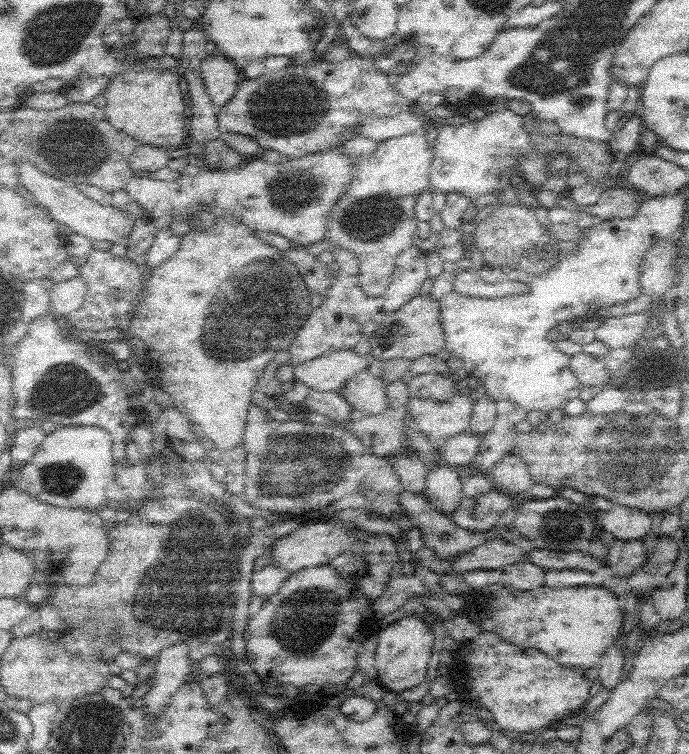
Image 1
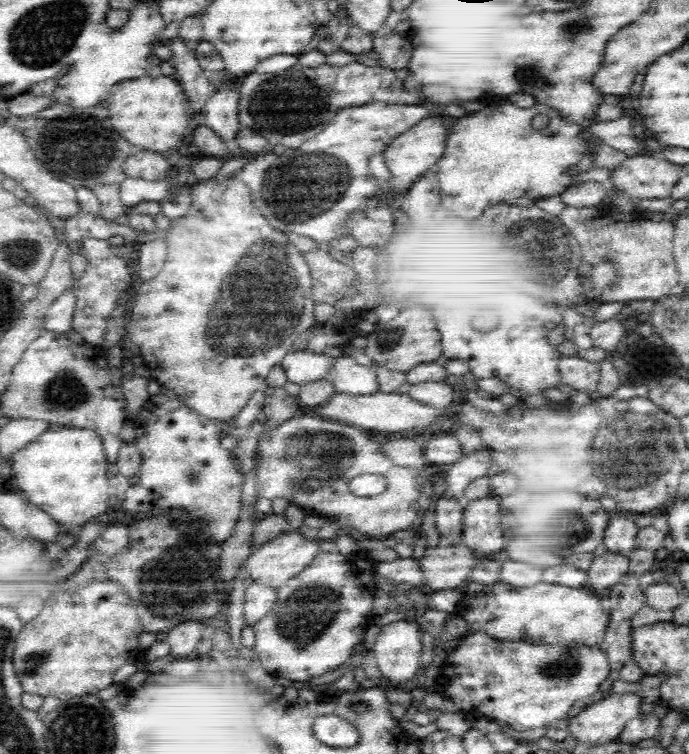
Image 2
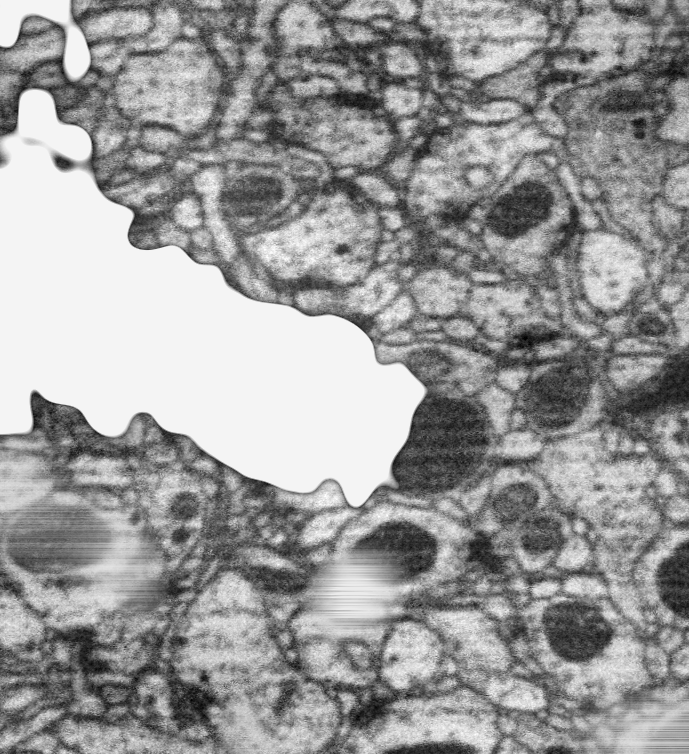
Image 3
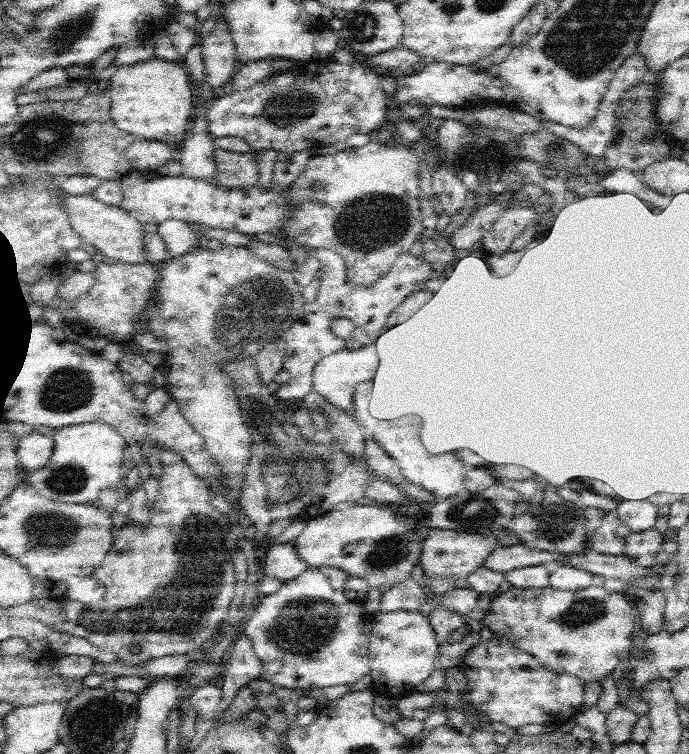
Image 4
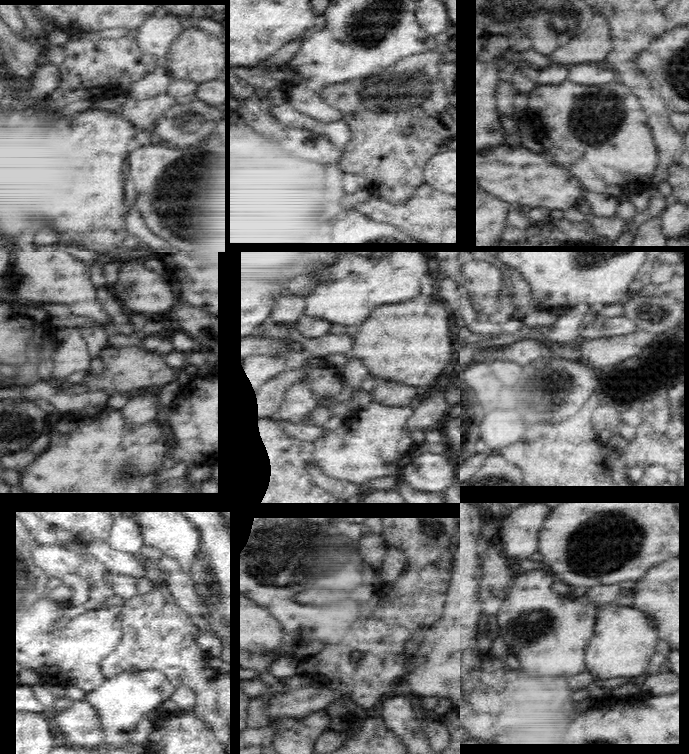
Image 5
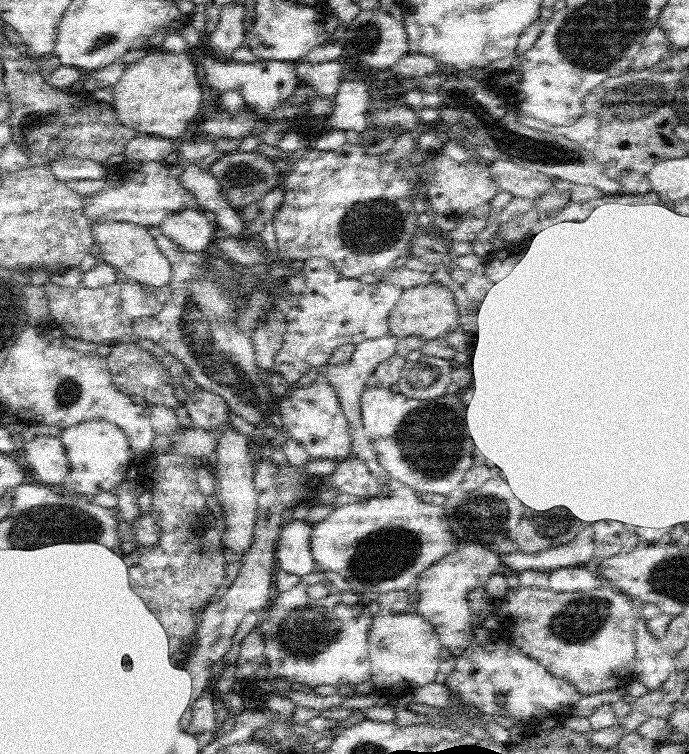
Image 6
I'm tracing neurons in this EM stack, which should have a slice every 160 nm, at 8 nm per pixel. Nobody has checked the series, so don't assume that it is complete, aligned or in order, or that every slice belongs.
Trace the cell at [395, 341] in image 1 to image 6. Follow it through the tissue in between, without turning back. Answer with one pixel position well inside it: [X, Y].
[430, 311]

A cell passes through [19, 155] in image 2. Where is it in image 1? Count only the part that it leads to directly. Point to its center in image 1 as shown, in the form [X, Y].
[102, 223]

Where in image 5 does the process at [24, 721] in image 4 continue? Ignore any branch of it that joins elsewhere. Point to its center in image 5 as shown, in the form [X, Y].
[295, 742]

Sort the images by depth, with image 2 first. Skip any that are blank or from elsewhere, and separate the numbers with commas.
2, 1, 4, 6, 5, 3

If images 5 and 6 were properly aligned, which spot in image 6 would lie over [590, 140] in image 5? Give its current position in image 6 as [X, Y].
[574, 648]

